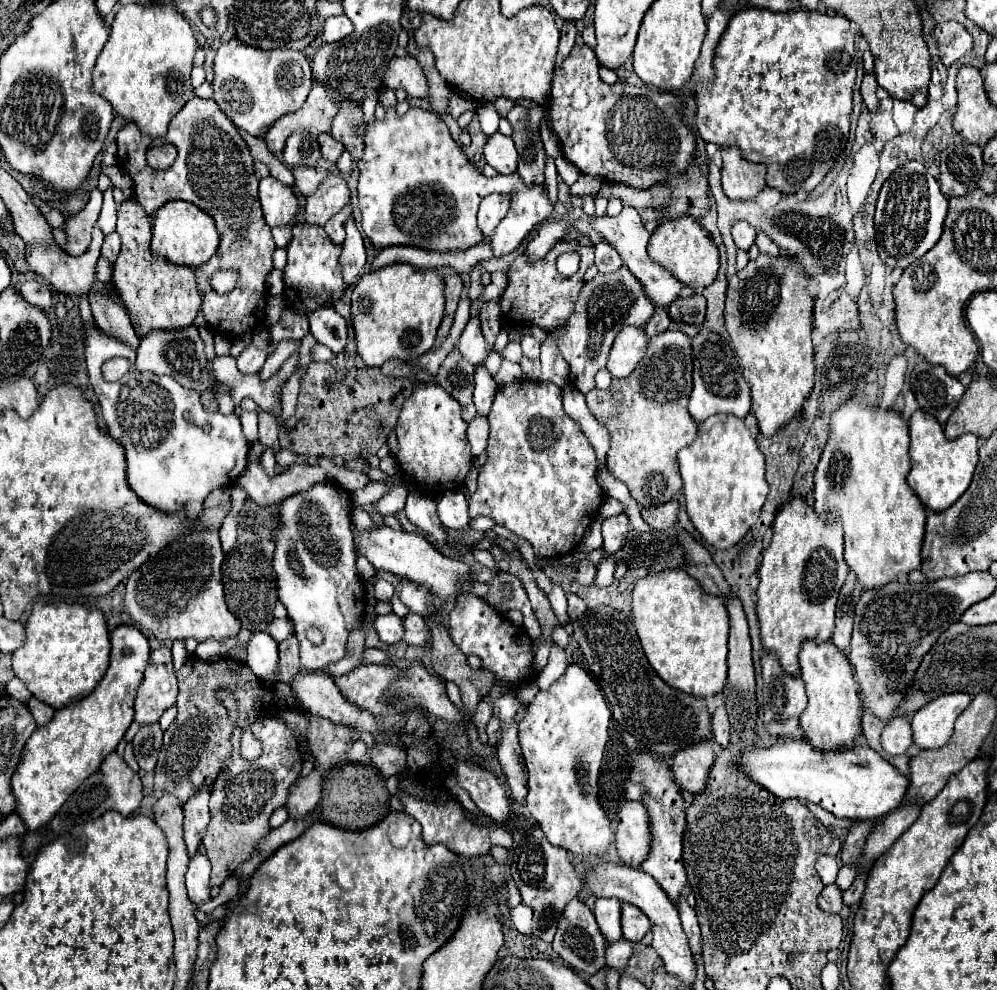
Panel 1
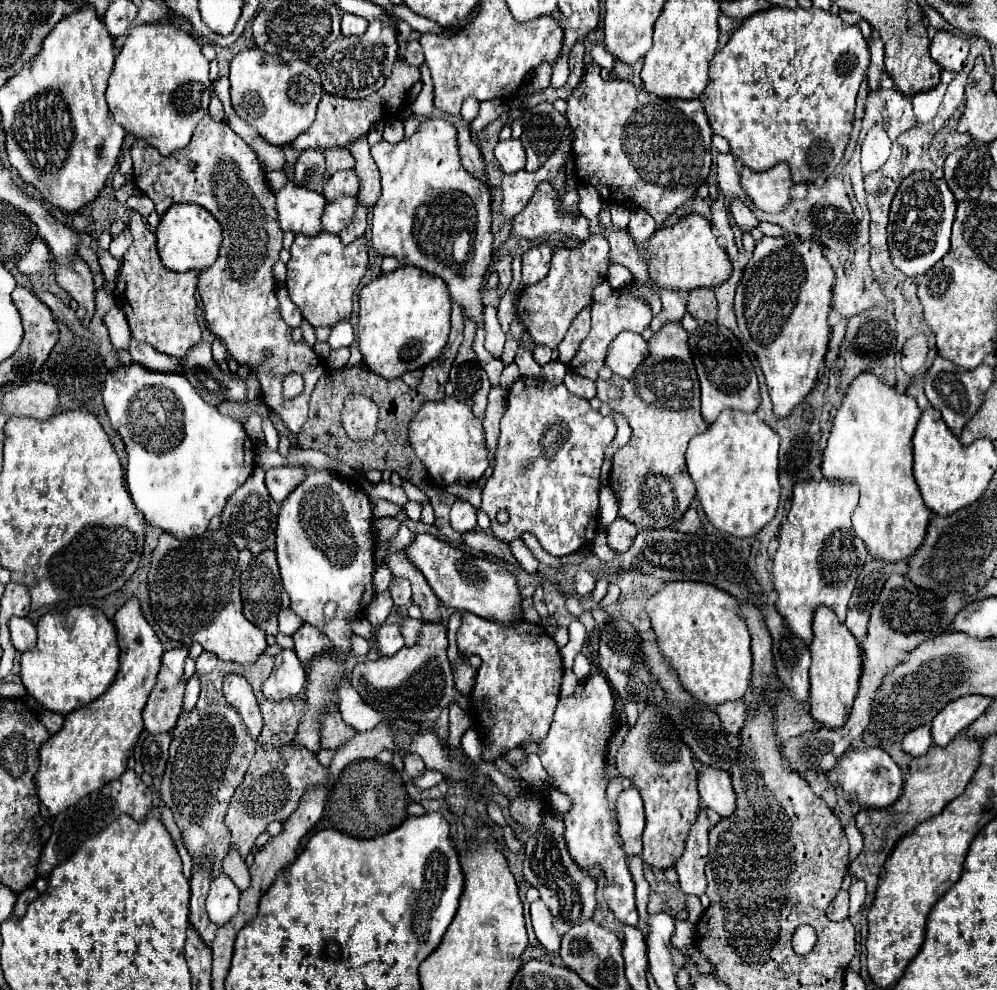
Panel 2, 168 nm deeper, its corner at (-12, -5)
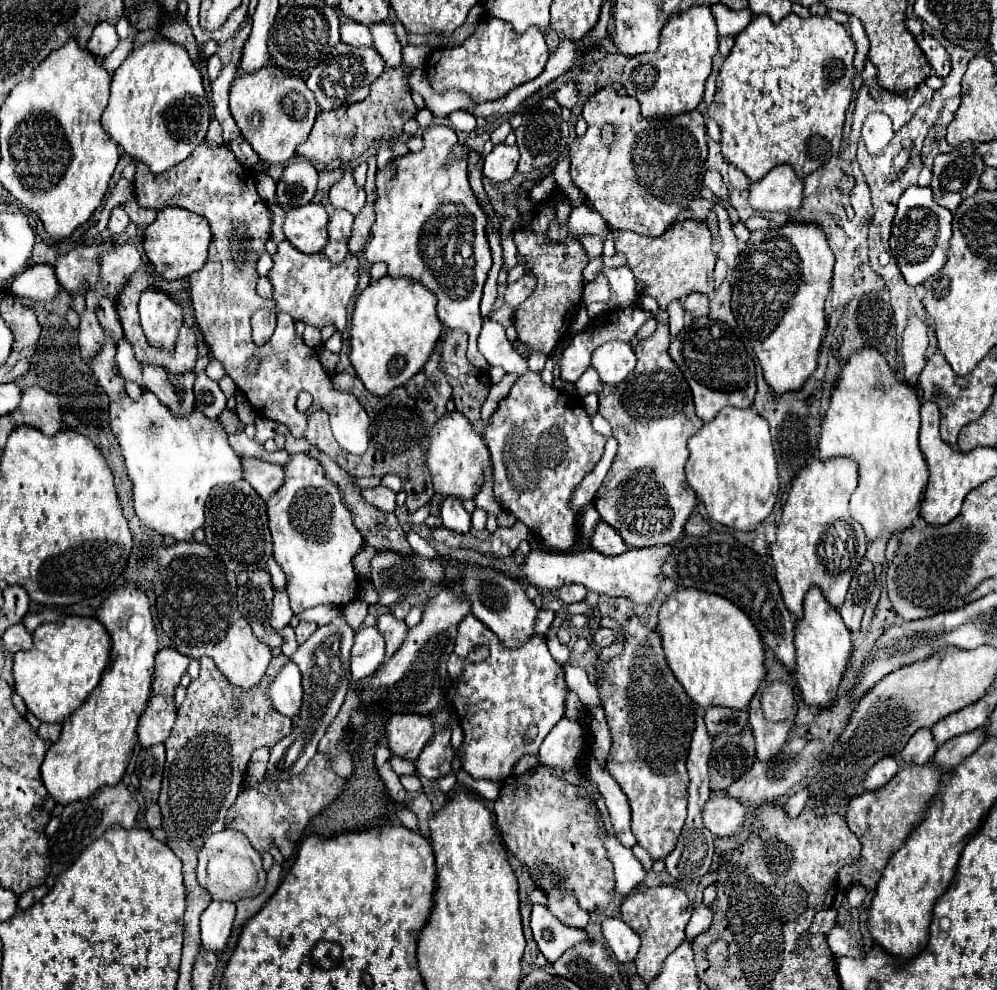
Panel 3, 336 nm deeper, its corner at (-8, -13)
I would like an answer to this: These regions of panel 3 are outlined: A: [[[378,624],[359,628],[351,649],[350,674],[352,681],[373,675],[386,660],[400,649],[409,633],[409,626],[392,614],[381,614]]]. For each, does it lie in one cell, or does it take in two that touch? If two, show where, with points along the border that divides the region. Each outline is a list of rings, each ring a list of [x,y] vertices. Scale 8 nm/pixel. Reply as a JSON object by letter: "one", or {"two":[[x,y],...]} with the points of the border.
{"A":{"two":[[375,627],[383,637],[385,644],[384,657],[386,659]]}}

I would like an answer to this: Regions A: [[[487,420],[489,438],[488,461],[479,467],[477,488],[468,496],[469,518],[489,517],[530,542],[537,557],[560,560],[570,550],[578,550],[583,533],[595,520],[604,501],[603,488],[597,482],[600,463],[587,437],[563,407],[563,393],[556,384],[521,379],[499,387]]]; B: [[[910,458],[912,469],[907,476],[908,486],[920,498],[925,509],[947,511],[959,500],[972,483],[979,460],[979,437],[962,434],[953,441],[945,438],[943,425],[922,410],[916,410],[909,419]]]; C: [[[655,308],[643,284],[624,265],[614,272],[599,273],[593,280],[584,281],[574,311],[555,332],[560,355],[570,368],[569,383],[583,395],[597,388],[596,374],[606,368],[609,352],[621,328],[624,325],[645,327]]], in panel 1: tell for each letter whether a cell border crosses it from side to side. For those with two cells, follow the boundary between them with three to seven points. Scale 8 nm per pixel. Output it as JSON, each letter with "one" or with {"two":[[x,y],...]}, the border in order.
{"A":"one","B":"one","C":"one"}

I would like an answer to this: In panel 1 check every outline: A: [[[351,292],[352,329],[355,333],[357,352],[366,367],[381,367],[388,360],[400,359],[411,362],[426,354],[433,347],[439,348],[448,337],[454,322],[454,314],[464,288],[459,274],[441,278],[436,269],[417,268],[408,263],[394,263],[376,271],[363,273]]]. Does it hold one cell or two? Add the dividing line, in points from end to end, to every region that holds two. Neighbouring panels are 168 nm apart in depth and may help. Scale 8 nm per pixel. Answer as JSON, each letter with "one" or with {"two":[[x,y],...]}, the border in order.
{"A":{"two":[[443,278],[444,312],[437,327],[434,339],[435,346]]}}

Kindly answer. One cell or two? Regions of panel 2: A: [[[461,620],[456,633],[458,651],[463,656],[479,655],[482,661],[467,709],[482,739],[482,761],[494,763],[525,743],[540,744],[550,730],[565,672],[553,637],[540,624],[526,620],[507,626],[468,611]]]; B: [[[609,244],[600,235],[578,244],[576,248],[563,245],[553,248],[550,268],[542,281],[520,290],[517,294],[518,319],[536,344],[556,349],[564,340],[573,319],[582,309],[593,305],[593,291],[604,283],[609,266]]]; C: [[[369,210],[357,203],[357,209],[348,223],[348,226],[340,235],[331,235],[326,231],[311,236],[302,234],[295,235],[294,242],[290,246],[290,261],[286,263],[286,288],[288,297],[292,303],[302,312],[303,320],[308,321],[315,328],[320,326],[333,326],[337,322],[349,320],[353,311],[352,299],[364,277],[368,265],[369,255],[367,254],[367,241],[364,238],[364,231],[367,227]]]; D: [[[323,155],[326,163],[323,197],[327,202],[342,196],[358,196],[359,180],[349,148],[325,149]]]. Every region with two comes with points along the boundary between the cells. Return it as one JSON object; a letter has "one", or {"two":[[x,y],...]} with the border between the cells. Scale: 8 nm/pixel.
{"A":"one","B":"one","C":{"two":[[339,235],[339,239],[346,245],[356,238],[363,236]]},"D":{"two":[[353,169],[336,170],[326,179]]}}

